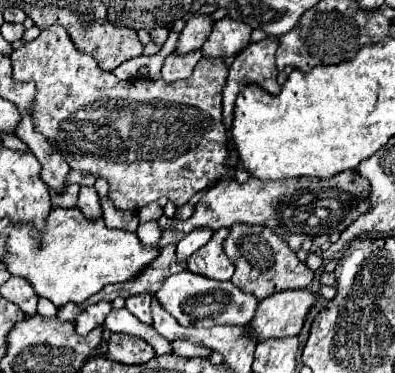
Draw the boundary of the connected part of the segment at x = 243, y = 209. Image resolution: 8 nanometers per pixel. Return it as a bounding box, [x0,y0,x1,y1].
[157,171,369,251]

